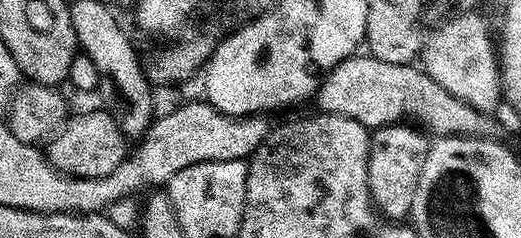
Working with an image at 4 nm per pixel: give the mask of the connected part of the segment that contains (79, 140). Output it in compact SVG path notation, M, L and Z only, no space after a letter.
M106 111L99 113L79 113L68 116L63 128L46 142L47 162L58 173L66 173L68 177L88 177L97 179L101 175L109 175L121 167L121 163L129 156L129 141L117 127L117 123Z

